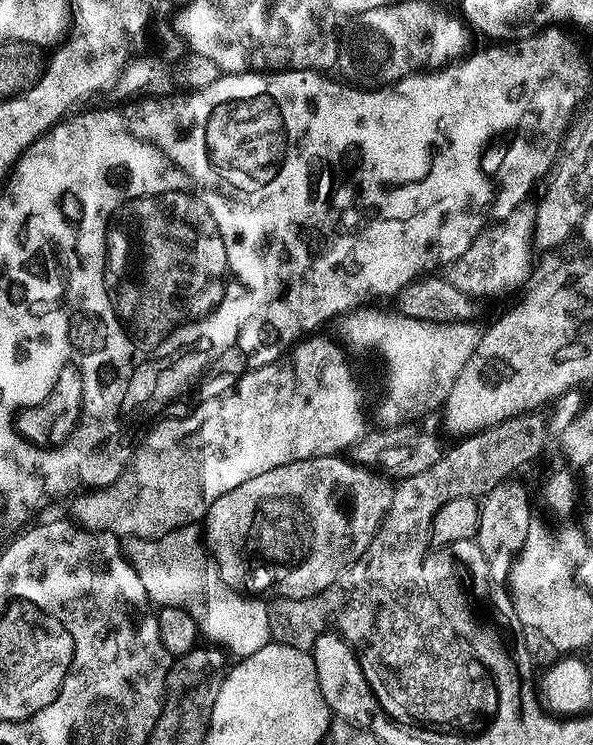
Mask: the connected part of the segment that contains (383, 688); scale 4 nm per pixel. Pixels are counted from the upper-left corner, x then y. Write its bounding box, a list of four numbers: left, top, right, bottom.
[268,411,548,720]

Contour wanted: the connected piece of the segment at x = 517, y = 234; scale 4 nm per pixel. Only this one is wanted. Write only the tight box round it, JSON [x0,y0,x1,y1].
[447,202,536,296]

